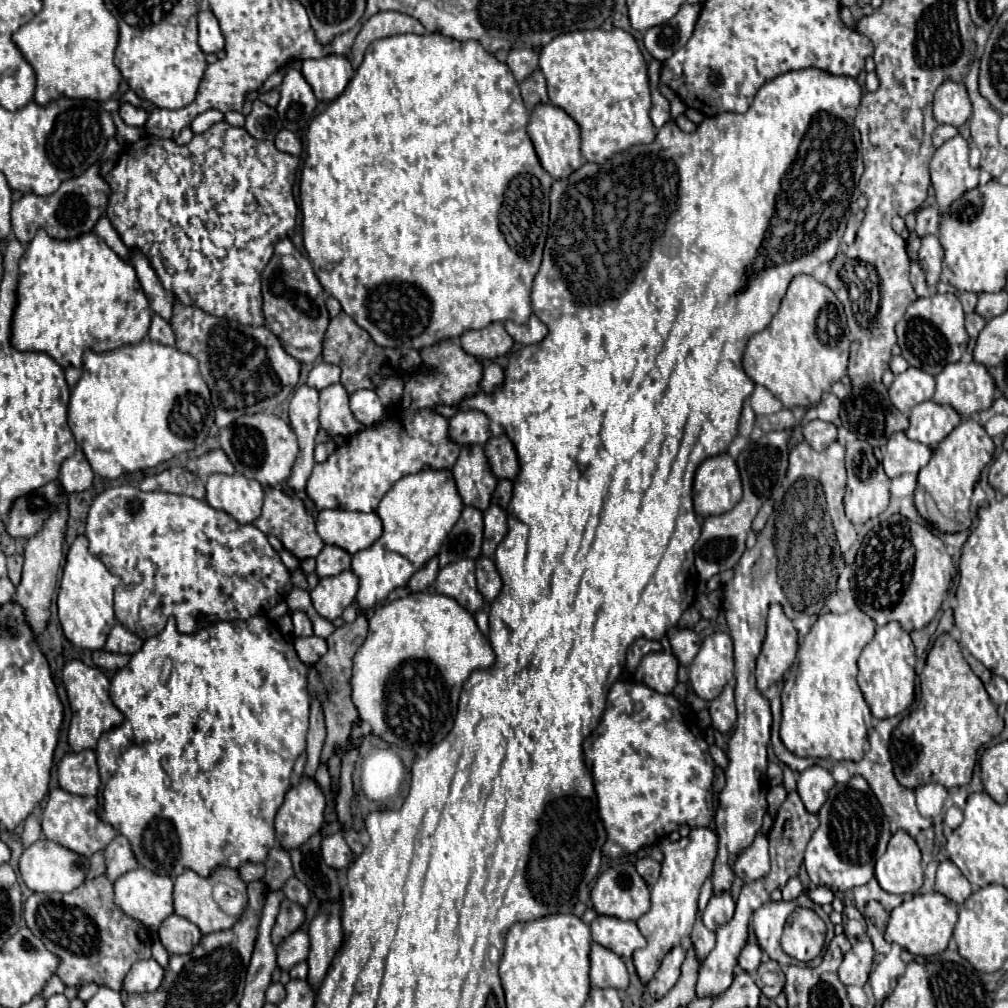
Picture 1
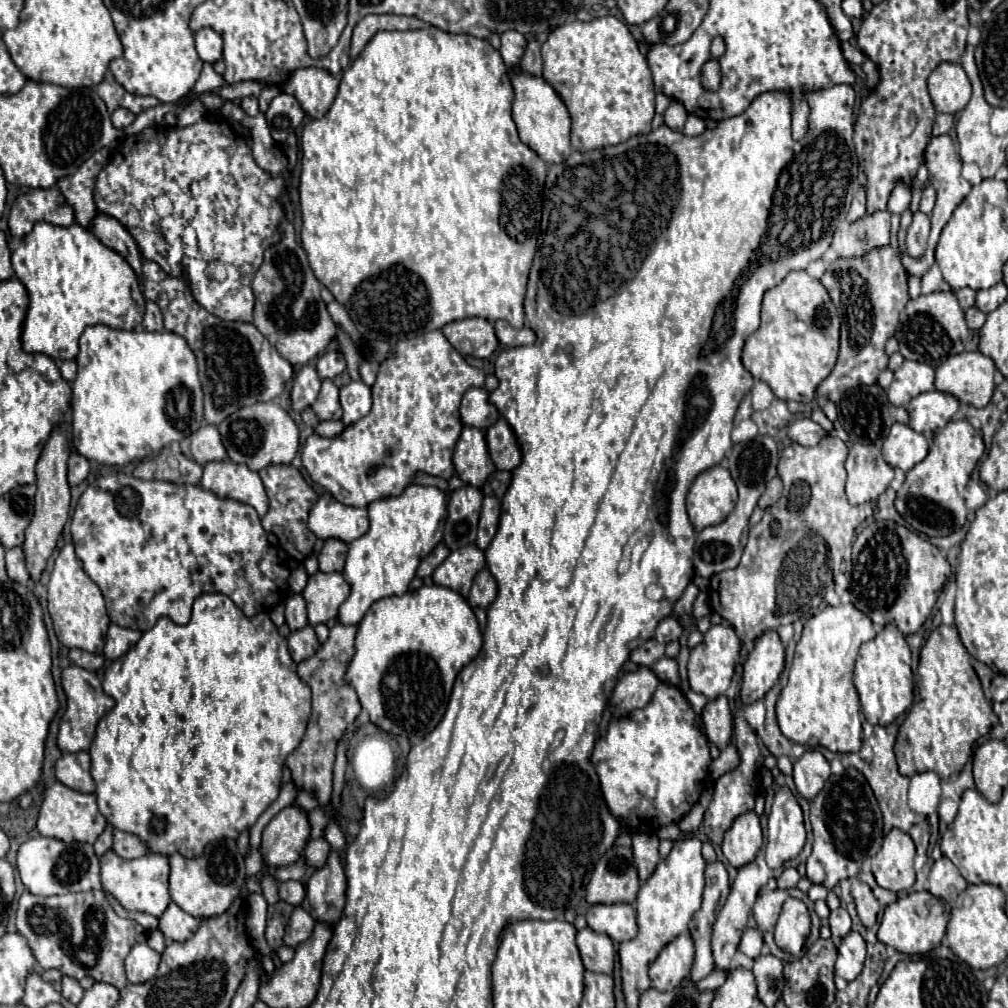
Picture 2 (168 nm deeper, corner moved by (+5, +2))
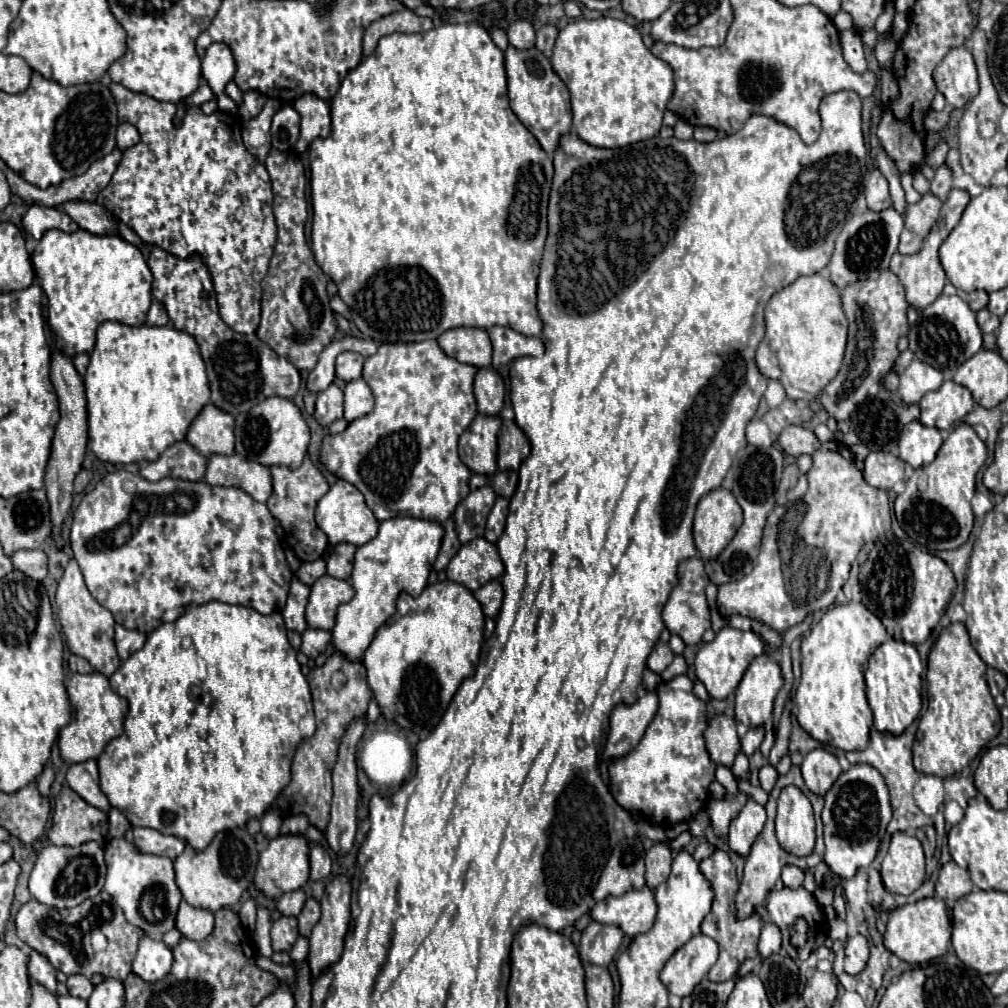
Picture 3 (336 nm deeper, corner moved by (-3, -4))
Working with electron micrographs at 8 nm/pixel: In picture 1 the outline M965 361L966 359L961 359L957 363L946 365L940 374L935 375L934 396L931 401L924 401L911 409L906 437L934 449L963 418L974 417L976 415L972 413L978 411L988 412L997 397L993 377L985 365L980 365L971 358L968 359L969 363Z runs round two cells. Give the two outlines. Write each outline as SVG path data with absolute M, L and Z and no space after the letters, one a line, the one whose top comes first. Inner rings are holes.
M971 358L968 359L969 363L965 361L966 359L961 359L957 363L946 365L940 374L935 375L935 393L931 401L938 405L952 407L961 418L971 418L976 416L972 413L988 412L997 395L993 377L990 376L986 366L974 362Z
M924 401L915 405L909 413L909 427L906 437L934 449L946 439L963 420L952 407L942 406L934 401Z

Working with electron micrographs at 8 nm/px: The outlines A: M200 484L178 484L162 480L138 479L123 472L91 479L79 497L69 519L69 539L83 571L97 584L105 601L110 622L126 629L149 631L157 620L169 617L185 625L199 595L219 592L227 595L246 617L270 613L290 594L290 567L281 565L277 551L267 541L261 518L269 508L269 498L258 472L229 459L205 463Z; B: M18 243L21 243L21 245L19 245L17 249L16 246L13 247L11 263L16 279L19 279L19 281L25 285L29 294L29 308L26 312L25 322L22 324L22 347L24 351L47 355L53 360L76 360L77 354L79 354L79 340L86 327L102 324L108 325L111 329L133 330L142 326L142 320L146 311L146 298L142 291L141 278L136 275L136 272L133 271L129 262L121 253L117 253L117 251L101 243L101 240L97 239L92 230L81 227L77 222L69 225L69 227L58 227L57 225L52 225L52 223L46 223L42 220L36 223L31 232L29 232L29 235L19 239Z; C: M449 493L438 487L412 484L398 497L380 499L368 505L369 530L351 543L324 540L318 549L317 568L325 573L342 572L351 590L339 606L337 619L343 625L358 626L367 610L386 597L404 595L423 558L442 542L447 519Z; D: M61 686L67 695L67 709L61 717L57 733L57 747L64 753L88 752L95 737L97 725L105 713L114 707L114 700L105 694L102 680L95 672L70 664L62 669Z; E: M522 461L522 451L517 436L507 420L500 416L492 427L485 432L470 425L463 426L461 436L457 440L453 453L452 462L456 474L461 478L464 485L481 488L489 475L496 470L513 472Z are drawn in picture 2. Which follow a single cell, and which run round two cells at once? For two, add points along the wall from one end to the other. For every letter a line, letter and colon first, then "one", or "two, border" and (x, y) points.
A: two, border (200, 483), (204, 488), (220, 496), (247, 502), (260, 518)
B: one
C: two, border (348, 544), (345, 558), (342, 572)
D: one
E: two, border (485, 432), (485, 445), (489, 458), (496, 469)

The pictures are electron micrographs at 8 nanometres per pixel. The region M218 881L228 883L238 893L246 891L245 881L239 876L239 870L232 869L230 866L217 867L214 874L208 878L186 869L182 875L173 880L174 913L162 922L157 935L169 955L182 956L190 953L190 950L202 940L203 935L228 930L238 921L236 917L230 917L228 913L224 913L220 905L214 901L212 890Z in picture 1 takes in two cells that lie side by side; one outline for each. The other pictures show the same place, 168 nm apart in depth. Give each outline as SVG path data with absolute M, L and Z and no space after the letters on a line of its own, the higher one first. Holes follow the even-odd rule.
M230 866L217 867L214 874L211 874L211 877L208 878L197 875L197 873L190 869L186 869L182 875L179 875L179 877L173 880L174 913L194 923L194 925L200 929L202 935L228 930L238 921L236 917L230 917L228 913L224 913L220 905L214 901L212 890L218 881L220 881L220 883L222 883L222 881L228 883L228 885L234 887L238 893L244 893L244 891L246 891L245 881L239 876L239 870L232 869Z
M172 913L159 927L157 938L162 942L169 955L190 953L202 940L202 933L194 923Z

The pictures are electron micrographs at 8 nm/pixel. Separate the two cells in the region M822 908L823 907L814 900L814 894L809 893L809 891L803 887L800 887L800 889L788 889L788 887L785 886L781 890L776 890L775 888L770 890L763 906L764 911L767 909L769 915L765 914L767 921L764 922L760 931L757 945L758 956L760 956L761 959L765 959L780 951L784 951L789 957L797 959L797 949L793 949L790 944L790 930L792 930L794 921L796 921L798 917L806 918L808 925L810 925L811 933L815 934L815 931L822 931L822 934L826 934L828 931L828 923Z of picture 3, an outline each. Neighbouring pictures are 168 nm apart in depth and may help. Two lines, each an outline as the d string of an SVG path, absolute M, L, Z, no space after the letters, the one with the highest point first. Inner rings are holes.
M785 886L781 890L775 888L770 893L763 906L767 921L779 928L782 936L782 951L789 957L797 959L797 949L790 944L790 930L798 917L806 918L810 925L811 933L822 931L827 933L828 923L823 913L823 907L814 900L814 894L809 893L803 887L800 889L788 889Z
M768 921L764 922L757 945L758 956L765 959L780 951L782 951L782 936L779 928Z

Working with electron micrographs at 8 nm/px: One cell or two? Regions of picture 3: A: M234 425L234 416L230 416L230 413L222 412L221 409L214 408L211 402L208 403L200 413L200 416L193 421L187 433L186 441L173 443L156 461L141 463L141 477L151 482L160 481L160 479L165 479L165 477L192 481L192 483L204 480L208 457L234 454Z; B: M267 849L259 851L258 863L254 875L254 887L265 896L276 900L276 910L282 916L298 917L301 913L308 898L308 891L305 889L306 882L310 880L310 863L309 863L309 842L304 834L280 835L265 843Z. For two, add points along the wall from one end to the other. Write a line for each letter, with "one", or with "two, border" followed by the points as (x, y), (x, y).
A: two, border (186, 439), (200, 454), (207, 458)
B: two, border (304, 888), (299, 887), (288, 890), (275, 899)

